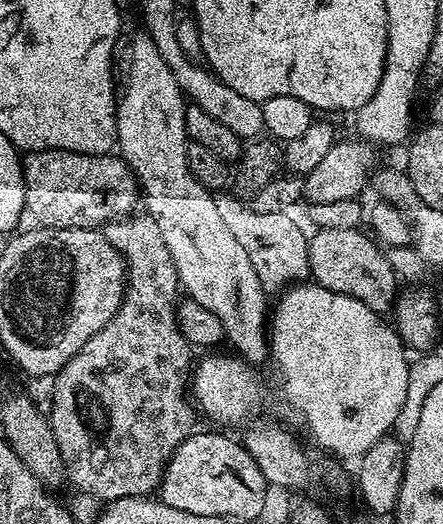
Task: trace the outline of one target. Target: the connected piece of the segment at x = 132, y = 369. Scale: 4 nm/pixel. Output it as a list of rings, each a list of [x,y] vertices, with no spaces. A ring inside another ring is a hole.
[[[137,213],[132,217],[114,219],[112,223],[104,224],[103,234],[107,237],[107,241],[111,241],[111,245],[121,254],[125,262],[125,296],[121,299],[121,308],[115,313],[115,317],[111,317],[111,321],[107,321],[107,325],[103,325],[103,329],[99,329],[99,333],[95,333],[95,337],[91,337],[91,341],[87,341],[87,345],[83,345],[83,349],[79,349],[79,353],[75,353],[75,357],[71,357],[71,361],[67,361],[67,365],[63,365],[57,372],[52,380],[52,383],[54,382],[53,404],[47,407],[47,414],[51,429],[55,433],[55,445],[59,445],[59,453],[63,453],[66,480],[70,484],[74,483],[72,486],[76,490],[91,493],[102,501],[112,501],[132,495],[145,497],[156,492],[165,464],[169,462],[177,446],[187,436],[194,434],[194,404],[187,394],[187,388],[191,383],[191,368],[194,366],[195,358],[193,359],[192,353],[194,354],[194,352],[191,350],[191,344],[183,337],[183,333],[177,325],[177,305],[182,286],[175,269],[175,261],[171,261],[171,249],[167,249],[167,241],[163,241],[163,233],[160,231],[159,225],[155,225],[155,221],[149,214]]]

